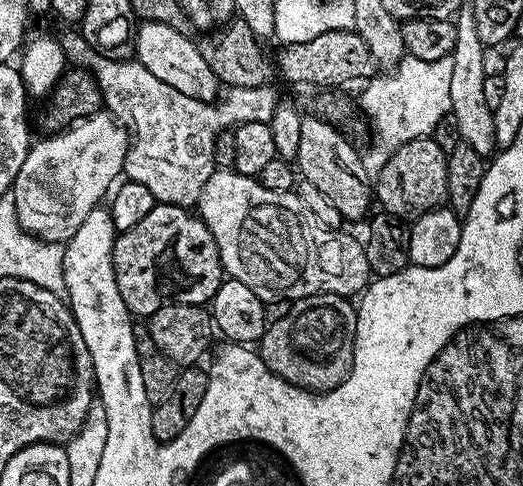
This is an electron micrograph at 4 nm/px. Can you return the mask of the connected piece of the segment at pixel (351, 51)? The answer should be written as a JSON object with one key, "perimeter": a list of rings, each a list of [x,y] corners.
{"perimeter":[[[355,30],[320,33],[320,37],[312,37],[312,41],[287,43],[281,50],[278,71],[290,83],[307,83],[310,87],[342,87],[357,79],[373,80],[376,75],[372,52]]]}

